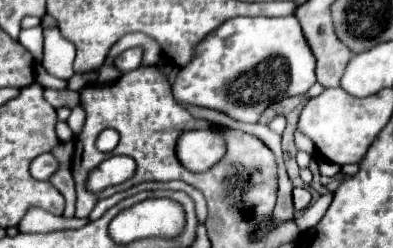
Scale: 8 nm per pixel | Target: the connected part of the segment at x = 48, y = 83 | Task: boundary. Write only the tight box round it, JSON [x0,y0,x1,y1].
[36,64,68,90]

